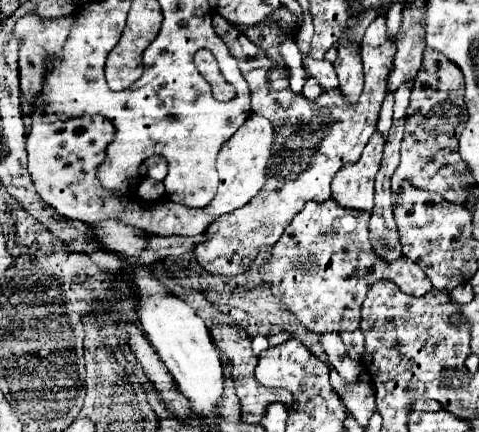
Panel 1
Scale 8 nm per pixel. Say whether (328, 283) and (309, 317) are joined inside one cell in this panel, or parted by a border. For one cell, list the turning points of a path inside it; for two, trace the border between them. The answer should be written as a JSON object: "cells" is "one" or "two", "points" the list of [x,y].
{"cells":"one","points":[[310,302],[312,312]]}

